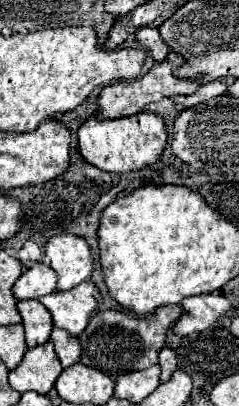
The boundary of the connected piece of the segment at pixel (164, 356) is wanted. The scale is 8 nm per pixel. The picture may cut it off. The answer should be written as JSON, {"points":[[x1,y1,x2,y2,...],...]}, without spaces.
{"points":[[163,348,159,354,159,366,161,366,161,382,169,382,173,372,177,370,177,356,171,348]]}

